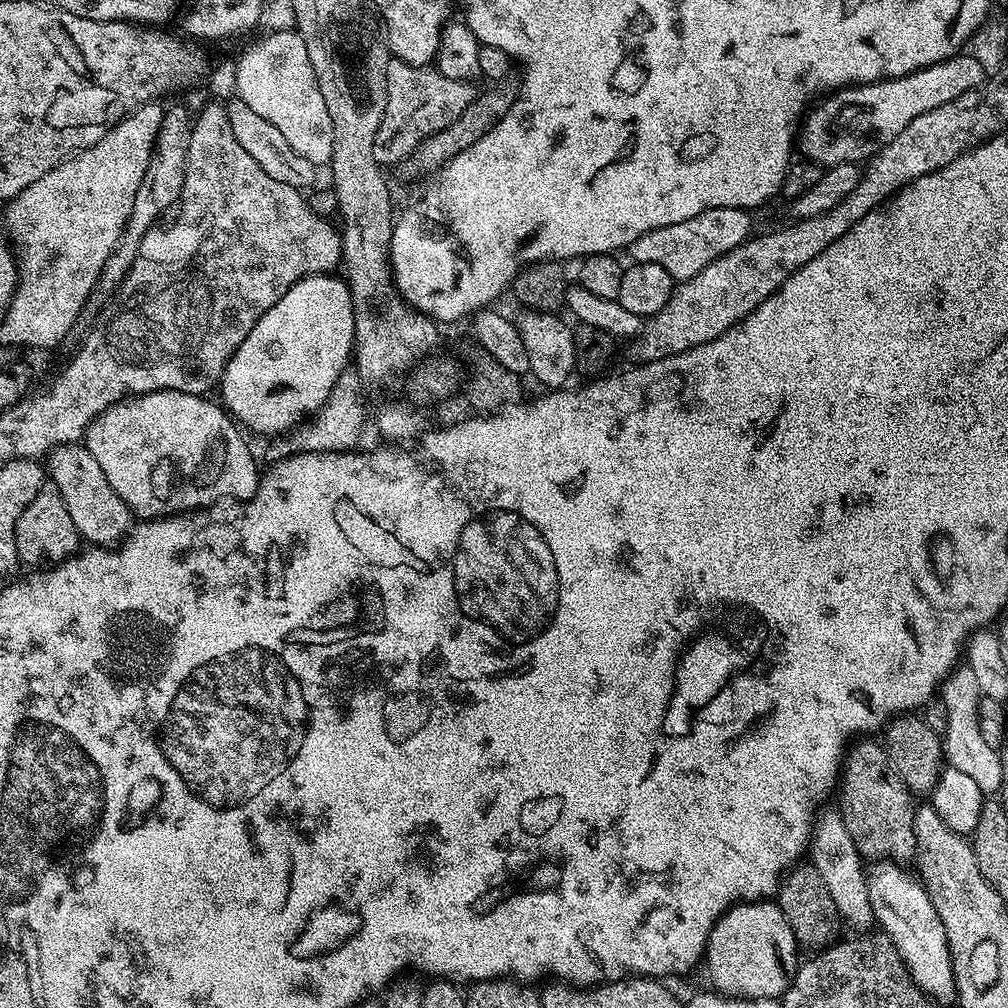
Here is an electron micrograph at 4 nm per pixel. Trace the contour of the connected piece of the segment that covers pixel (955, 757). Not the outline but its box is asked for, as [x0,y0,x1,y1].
[938,666,1002,794]

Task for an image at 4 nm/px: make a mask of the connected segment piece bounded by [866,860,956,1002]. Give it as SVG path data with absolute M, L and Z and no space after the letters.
M882 860L873 863L867 869L872 919L884 935L892 940L902 962L908 967L912 980L927 996L936 1002L953 999L956 996L956 979L946 930L930 902L924 885L911 871L908 873L904 868L907 867L890 860Z

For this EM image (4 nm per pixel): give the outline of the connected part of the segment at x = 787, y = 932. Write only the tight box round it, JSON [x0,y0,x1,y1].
[706,899,798,1000]

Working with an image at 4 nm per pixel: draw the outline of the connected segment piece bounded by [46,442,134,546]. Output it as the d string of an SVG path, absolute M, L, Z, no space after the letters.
M77 442L57 448L47 457L46 472L51 484L58 486L58 494L62 494L66 510L70 510L70 519L74 521L81 541L92 546L116 546L128 535L134 524L134 513L118 494L114 494L114 486L106 482L102 466L98 466L87 446Z

